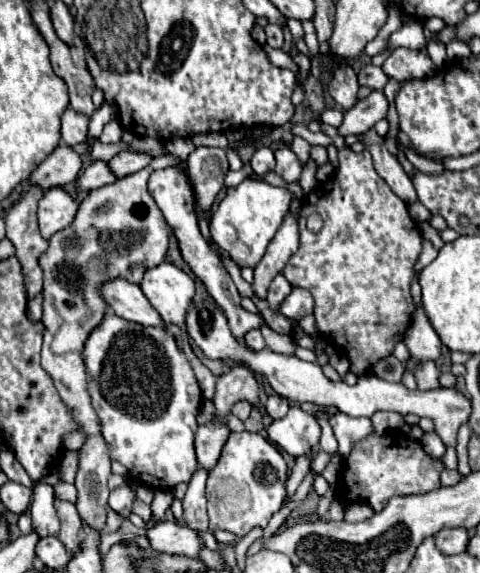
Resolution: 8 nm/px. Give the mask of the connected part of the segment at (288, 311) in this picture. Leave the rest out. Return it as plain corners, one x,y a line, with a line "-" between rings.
292,287
290,295
282,301
282,307
278,309
278,313
288,317
296,327
298,327
298,321
306,315
312,315
312,311
314,311
314,299
310,291
302,287

